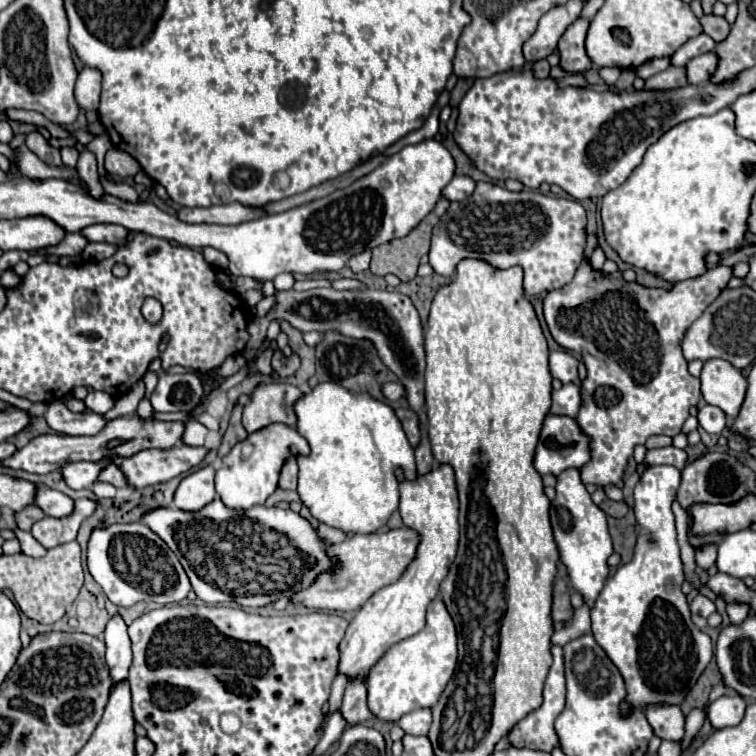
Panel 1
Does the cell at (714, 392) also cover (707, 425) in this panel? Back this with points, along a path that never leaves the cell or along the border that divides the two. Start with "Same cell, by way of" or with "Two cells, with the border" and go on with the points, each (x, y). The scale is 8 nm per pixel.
Two cells, with the border (703, 402), (711, 404), (711, 406), (717, 406), (717, 408), (721, 408), (721, 410), (723, 410), (724, 412), (724, 415), (727, 416), (729, 422)

